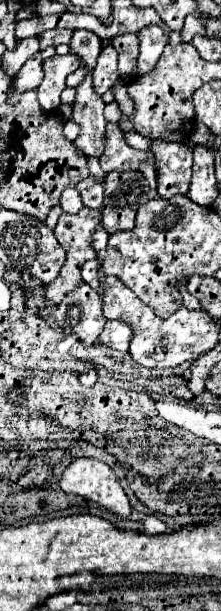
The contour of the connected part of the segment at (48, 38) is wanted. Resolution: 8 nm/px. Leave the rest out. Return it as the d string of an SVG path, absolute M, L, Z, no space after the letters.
M51 29L51 31L45 31L45 33L41 33L41 49L49 47L49 45L57 47L61 43L69 43L71 35L73 35L71 29Z

